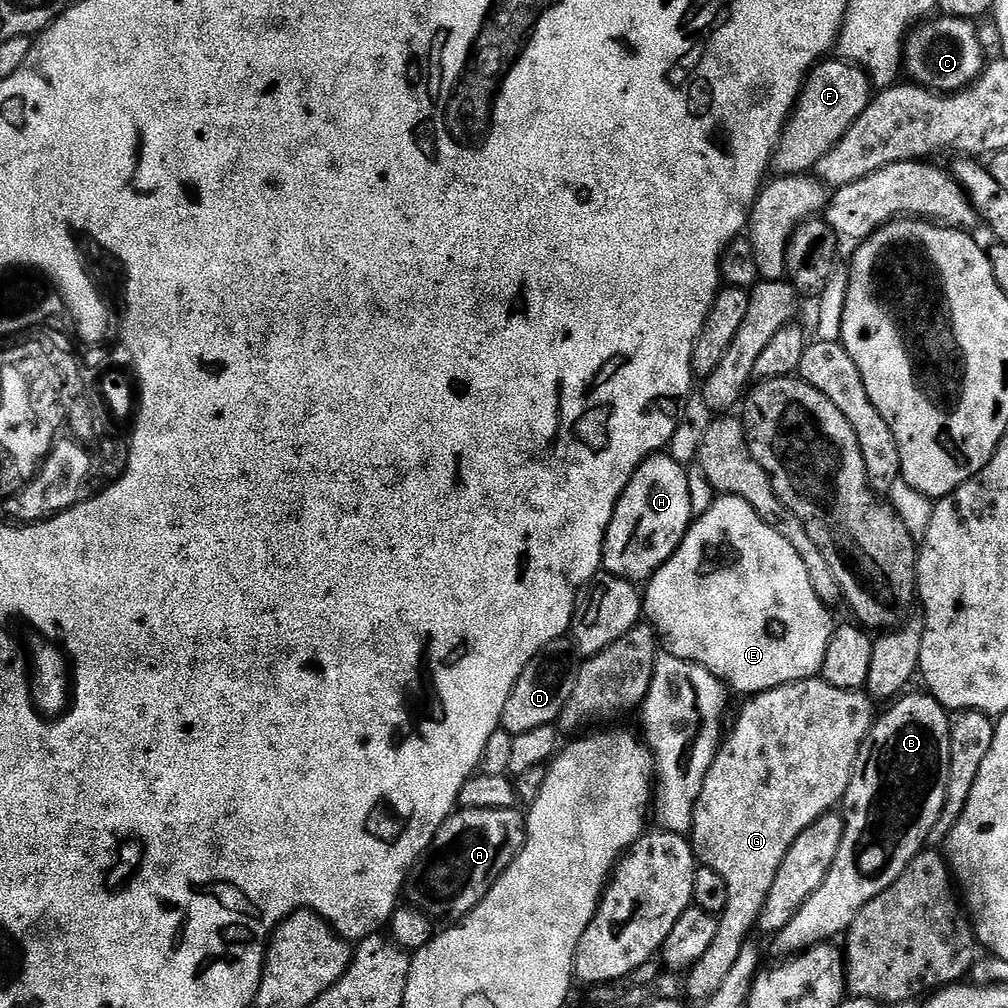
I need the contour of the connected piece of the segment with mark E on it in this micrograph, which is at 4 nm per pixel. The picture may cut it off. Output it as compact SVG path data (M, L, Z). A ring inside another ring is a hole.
M717 495L710 510L706 510L706 514L693 519L678 550L652 575L652 579L647 581L642 599L644 602L643 615L656 629L663 651L710 670L710 674L714 674L724 681L733 693L769 692L771 688L777 688L783 684L793 684L799 680L811 680L819 677L820 667L826 658L826 646L830 646L830 638L834 631L832 616L828 613L831 612L829 605L823 604L818 598L818 594L814 594L814 586L810 586L810 574L806 574L806 566L802 566L802 558L798 558L798 550L794 550L794 546L790 546L790 542L786 542L786 538L782 538L782 534L778 534L778 530L771 528L754 510L754 506L750 506L750 502L746 502L740 496Z

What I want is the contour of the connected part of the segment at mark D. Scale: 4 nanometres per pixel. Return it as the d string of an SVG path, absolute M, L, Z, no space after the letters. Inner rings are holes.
M571 639L551 640L536 657L522 670L518 682L512 691L512 697L506 702L506 710L500 719L501 725L510 735L526 734L526 730L535 730L537 726L556 724L562 710L574 694L574 682L578 671L578 653Z

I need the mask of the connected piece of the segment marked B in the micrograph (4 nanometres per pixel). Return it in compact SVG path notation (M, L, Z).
M919 690L913 696L904 694L891 705L884 717L873 723L868 737L860 746L860 753L854 762L850 786L842 801L844 837L838 846L838 858L826 874L826 882L806 898L802 910L786 922L786 926L774 937L780 954L795 954L815 944L835 941L843 937L866 906L882 890L894 886L898 878L910 866L910 862L929 843L934 826L942 814L946 798L946 786L950 778L950 722L949 713L927 691Z

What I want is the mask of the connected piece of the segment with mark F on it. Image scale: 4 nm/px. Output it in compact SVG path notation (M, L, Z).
M839 58L821 59L816 67L809 71L804 88L800 91L799 98L796 99L796 108L791 114L788 125L784 127L780 147L776 149L776 155L772 158L771 171L776 176L803 176L811 173L818 166L818 162L822 162L822 158L826 158L826 154L830 154L830 150L838 146L846 130L850 130L850 126L858 122L862 110L866 110L866 106L871 104L873 99L872 80L863 68Z

